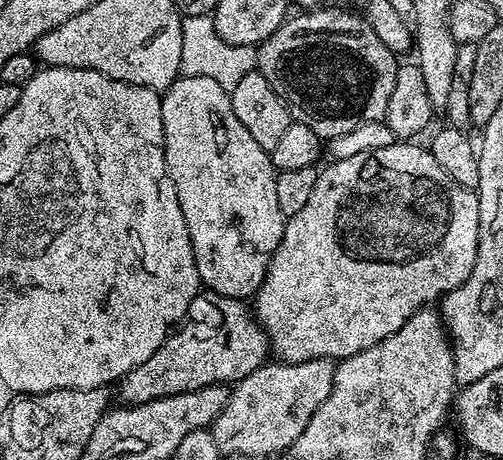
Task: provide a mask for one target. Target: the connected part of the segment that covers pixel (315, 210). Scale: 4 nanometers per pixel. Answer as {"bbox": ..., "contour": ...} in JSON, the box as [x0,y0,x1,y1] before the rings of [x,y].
{"bbox":[254,141,480,363],"contour":[[[397,141],[386,145],[386,149],[374,149],[370,153],[357,153],[355,157],[346,157],[329,162],[328,168],[320,171],[318,181],[314,185],[314,190],[306,200],[304,206],[298,213],[287,216],[284,232],[282,233],[282,241],[278,245],[278,249],[272,254],[272,260],[268,266],[266,277],[262,281],[262,285],[256,291],[254,296],[254,314],[257,321],[260,322],[264,332],[268,335],[270,351],[273,356],[281,363],[301,363],[302,361],[310,361],[311,359],[330,359],[339,361],[341,359],[349,359],[358,353],[362,353],[366,349],[370,349],[370,345],[378,345],[378,341],[382,341],[386,337],[390,337],[390,333],[398,333],[398,329],[402,329],[402,325],[406,325],[406,321],[410,321],[410,317],[419,311],[420,308],[435,304],[446,293],[450,293],[454,289],[458,289],[458,285],[462,285],[470,277],[470,273],[474,269],[474,261],[478,257],[478,237],[480,236],[480,197],[473,188],[458,185],[458,181],[454,181],[444,172],[442,165],[438,165],[438,161],[434,161],[431,150],[427,146],[419,147],[416,141]]]}

